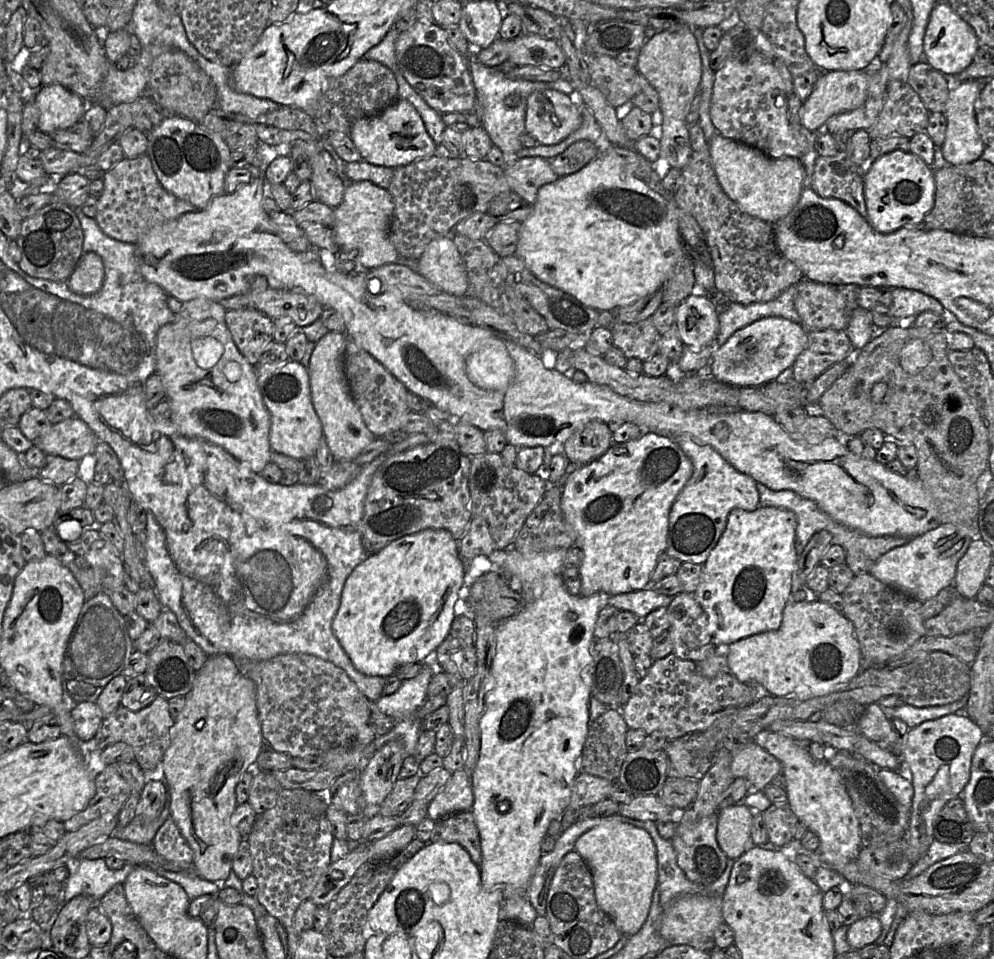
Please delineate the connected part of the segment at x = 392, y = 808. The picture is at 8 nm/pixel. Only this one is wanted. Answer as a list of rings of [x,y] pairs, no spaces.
[[[415,774],[405,779],[397,779],[393,789],[379,806],[382,816],[400,816],[413,801],[413,795],[421,777],[426,774]]]

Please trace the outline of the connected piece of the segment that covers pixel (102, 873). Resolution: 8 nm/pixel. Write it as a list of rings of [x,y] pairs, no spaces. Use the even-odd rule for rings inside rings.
[[[103,858],[81,860],[76,872],[69,874],[63,884],[62,905],[78,895],[86,895],[98,902],[116,884],[123,884],[139,865],[125,863],[119,870],[109,869]]]

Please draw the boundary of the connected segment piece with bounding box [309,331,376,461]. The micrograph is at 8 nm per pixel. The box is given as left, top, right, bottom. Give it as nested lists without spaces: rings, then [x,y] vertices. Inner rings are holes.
[[[329,331],[317,342],[309,366],[312,403],[335,461],[353,461],[376,439],[363,420],[344,373],[343,361],[347,341],[348,337],[345,333]]]

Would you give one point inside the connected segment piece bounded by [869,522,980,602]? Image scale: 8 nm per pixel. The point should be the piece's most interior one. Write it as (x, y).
(921, 568)

